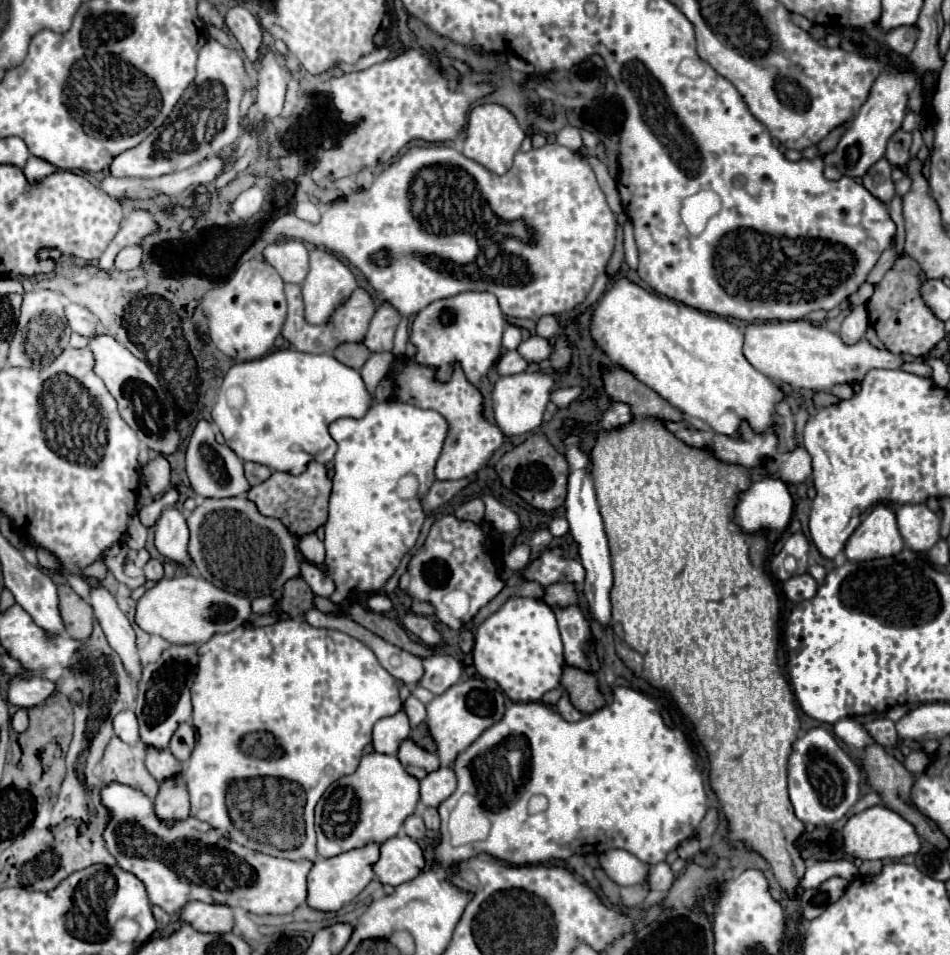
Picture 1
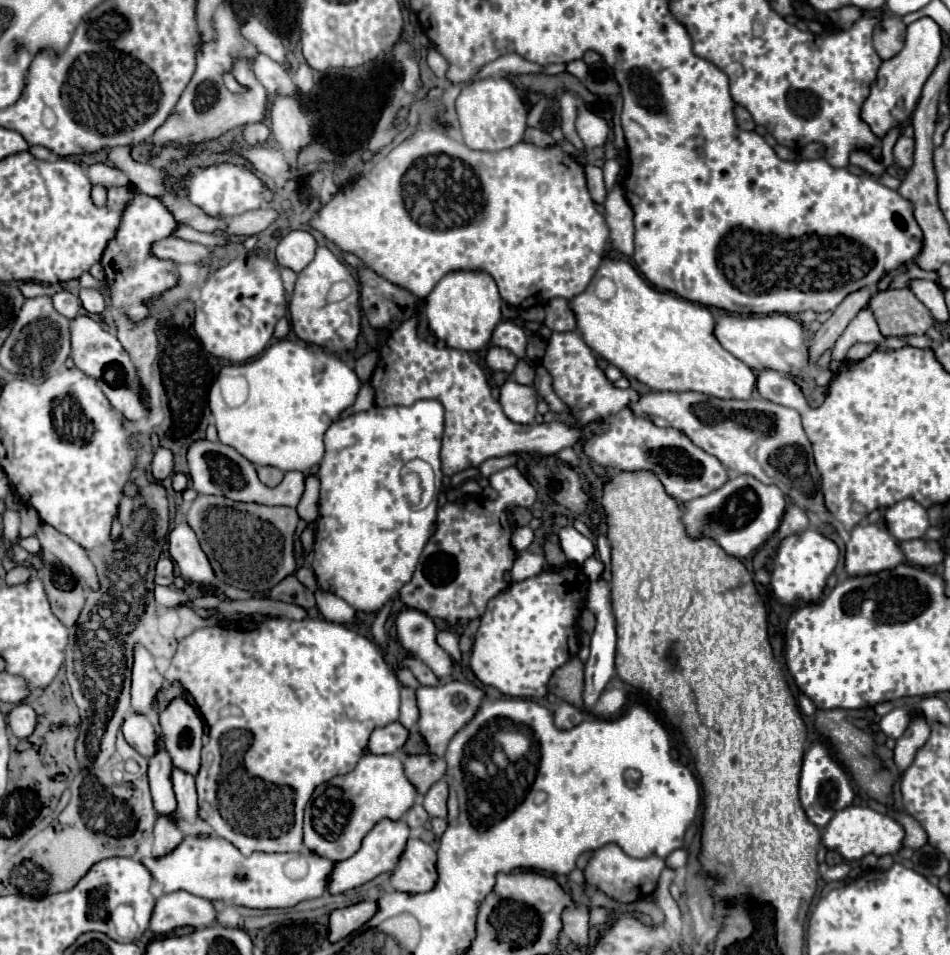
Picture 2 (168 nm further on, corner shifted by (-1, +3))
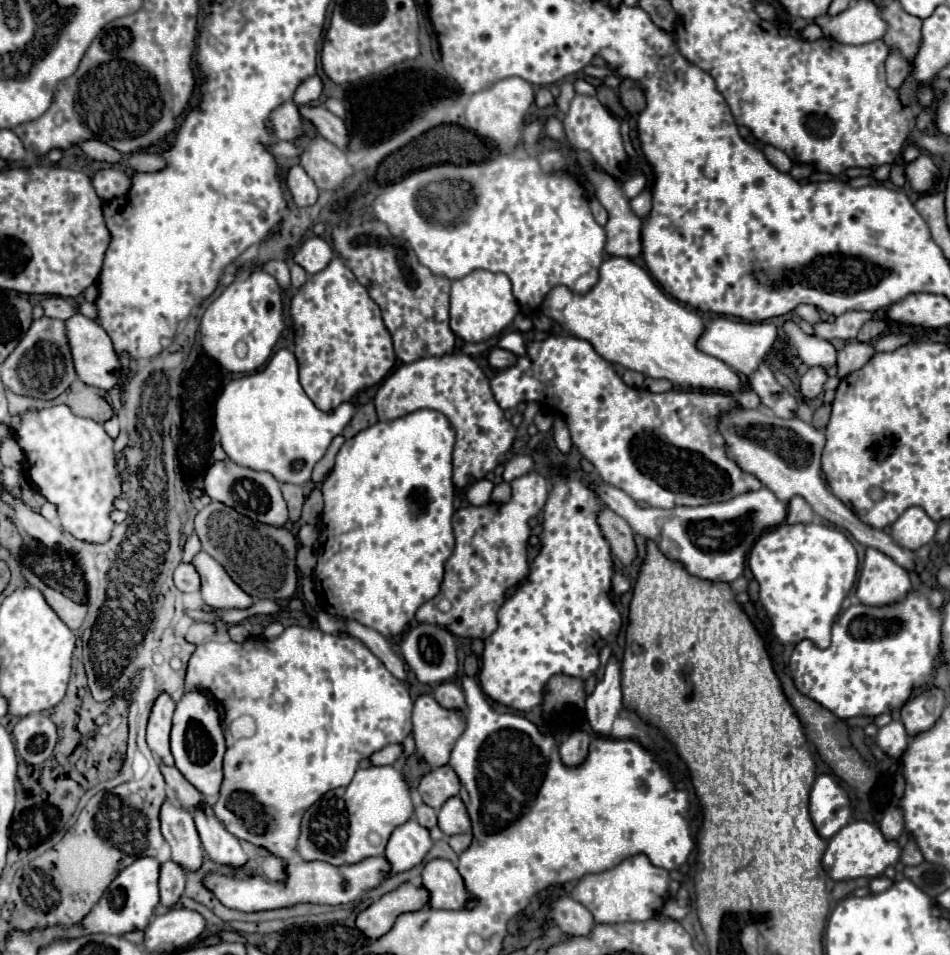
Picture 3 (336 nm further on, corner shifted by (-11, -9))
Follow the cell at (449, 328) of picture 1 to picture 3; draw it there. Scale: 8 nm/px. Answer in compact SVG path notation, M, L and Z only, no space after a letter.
M474 270L472 274L452 282L450 290L450 328L464 342L484 342L512 324L520 306L512 296L512 284L506 274L494 274L488 270Z

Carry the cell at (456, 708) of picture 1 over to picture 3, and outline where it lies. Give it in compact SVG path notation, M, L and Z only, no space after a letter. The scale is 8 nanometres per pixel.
M420 696L414 702L414 712L412 712L412 722L414 722L414 740L416 740L416 752L432 766L440 768L448 764L450 752L456 744L456 740L462 736L466 728L466 714L462 710L448 710L442 708L432 696Z

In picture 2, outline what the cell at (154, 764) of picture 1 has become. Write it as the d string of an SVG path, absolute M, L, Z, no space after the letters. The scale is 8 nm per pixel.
M174 768L172 784L174 784L176 800L178 800L178 818L192 824L198 822L198 796L194 786L194 776Z

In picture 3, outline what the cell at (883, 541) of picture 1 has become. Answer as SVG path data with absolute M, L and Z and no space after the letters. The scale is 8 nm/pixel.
M866 548L856 588L860 602L870 606L886 606L896 598L904 598L910 588L910 574L900 564L876 548Z

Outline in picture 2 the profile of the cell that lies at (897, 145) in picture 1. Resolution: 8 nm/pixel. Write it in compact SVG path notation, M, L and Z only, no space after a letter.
M900 136L896 146L894 146L894 160L900 168L908 170L914 162L914 140L912 138L906 138L906 136Z

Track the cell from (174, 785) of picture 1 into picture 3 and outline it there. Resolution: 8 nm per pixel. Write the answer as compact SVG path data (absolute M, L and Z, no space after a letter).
M168 860L160 866L160 902L164 906L174 906L182 896L186 886L184 868L174 860Z

